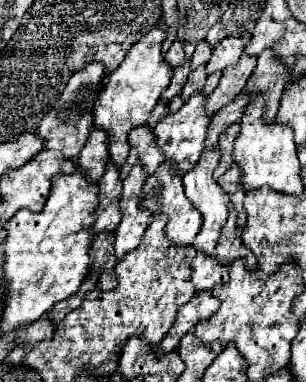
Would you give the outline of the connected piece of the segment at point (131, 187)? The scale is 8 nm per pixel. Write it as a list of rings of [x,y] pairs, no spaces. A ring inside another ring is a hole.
[[[138,160],[134,168],[130,170],[128,178],[124,178],[124,194],[120,198],[120,210],[122,210],[122,222],[116,228],[116,256],[122,258],[128,254],[136,244],[140,244],[144,230],[152,222],[152,212],[140,208],[142,202],[142,186],[146,182],[146,172],[142,168],[142,162]]]

